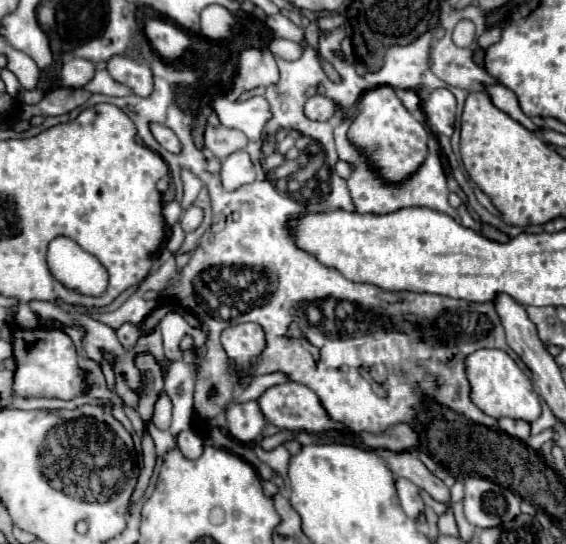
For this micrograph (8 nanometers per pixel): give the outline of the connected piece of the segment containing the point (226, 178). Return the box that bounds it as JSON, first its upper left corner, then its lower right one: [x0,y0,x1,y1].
[220,150,256,190]

